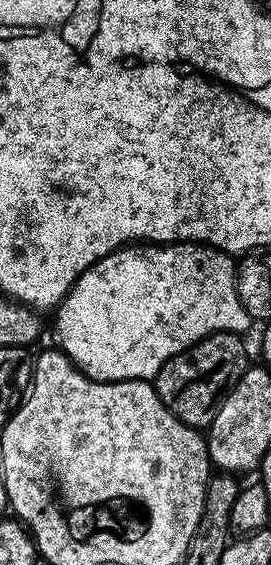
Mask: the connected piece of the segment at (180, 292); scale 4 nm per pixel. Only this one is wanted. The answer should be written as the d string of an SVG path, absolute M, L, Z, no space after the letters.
M170 242L168 244L130 244L121 247L120 250L103 256L91 268L87 268L75 280L75 284L67 292L67 296L56 307L57 319L53 322L53 338L56 349L73 361L74 366L95 382L140 382L152 380L157 377L159 368L171 360L179 352L183 352L189 346L203 340L208 334L240 334L246 333L245 329L251 325L251 319L247 308L237 295L237 268L232 254L224 254L222 250L216 250L214 246L202 246L195 242Z

